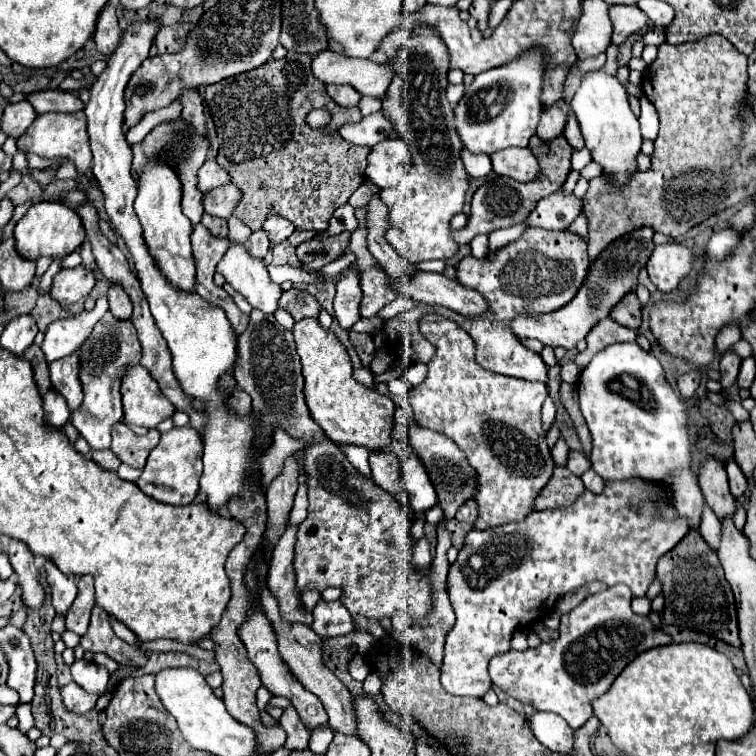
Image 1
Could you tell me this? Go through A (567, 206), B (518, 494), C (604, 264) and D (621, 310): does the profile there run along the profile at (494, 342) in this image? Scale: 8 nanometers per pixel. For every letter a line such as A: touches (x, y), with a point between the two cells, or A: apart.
A: touches (546, 228)
B: touches (473, 344)
C: touches (552, 310)
D: apart

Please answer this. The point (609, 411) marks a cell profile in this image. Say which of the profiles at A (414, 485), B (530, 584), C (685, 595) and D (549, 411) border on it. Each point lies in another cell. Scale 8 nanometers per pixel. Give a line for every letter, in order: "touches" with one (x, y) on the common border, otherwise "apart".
A: apart
B: touches (661, 486)
C: touches (703, 539)
D: apart

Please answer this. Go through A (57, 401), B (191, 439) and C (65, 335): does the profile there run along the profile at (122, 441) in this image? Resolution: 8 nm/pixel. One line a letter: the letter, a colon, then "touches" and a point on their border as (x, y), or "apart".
A: apart
B: touches (151, 451)
C: apart

